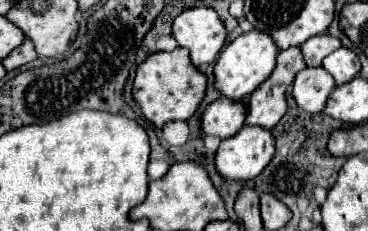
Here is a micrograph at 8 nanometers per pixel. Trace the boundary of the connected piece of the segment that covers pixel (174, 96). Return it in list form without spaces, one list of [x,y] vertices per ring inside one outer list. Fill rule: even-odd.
[[[174,48],[172,52],[154,52],[138,66],[132,86],[132,98],[140,106],[144,118],[160,128],[166,122],[188,120],[204,98],[204,90],[206,76],[188,62],[188,50]]]

